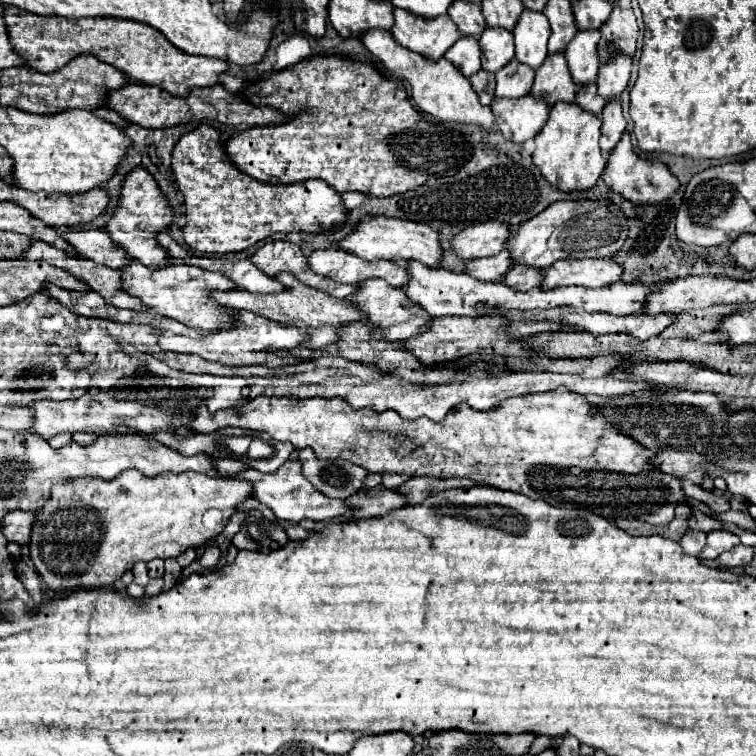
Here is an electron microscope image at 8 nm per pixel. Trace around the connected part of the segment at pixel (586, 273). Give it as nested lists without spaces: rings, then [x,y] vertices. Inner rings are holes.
[[[612,258],[602,260],[558,260],[554,266],[544,270],[542,290],[560,288],[560,286],[584,286],[584,288],[602,288],[614,282],[620,282],[622,266]]]

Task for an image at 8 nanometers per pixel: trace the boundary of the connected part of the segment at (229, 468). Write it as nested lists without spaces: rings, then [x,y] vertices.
[[[214,458],[212,460],[214,464],[214,470],[218,470],[218,474],[222,476],[236,476],[238,472],[244,470],[244,462],[242,460],[220,460],[220,458]]]

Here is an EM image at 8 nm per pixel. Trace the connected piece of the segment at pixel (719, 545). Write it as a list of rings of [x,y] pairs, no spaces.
[[[710,532],[708,534],[708,542],[706,542],[704,550],[698,554],[698,558],[712,560],[712,558],[720,556],[722,552],[734,548],[734,544],[740,544],[740,538],[736,534],[730,534],[730,532]]]

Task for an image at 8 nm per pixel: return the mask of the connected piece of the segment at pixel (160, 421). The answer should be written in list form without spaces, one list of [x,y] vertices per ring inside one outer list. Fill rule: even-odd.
[[[98,392],[98,394],[84,394],[78,400],[64,400],[64,402],[34,402],[28,406],[34,412],[34,426],[32,430],[42,436],[44,440],[50,440],[52,436],[60,432],[94,432],[94,430],[110,430],[114,424],[126,424],[136,430],[142,430],[144,438],[152,440],[152,432],[158,428],[170,430],[168,422],[172,420],[172,412],[158,408],[158,406],[144,406],[140,402],[126,402],[126,400],[114,400],[110,398],[108,392]]]

